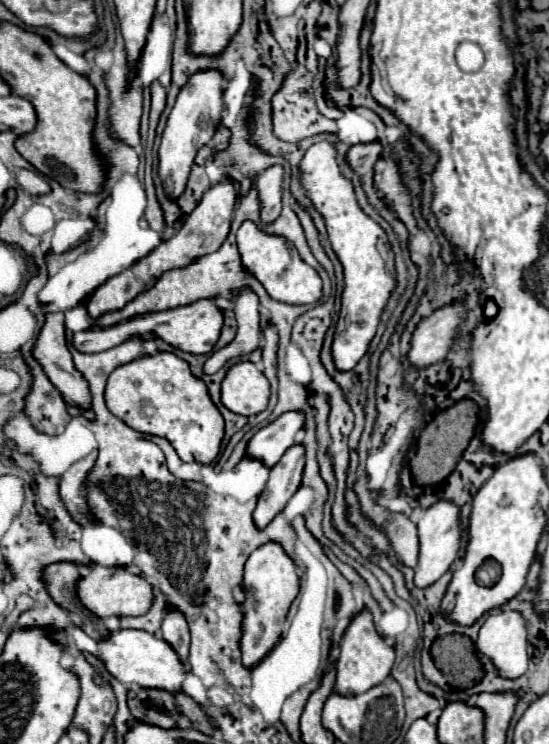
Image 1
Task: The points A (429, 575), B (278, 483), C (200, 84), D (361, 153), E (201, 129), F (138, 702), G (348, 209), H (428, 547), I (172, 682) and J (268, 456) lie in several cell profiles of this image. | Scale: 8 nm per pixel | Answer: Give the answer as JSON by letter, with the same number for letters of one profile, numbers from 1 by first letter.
{"A":1,"B":2,"C":3,"D":4,"E":3,"F":5,"G":6,"H":1,"I":7,"J":8}

